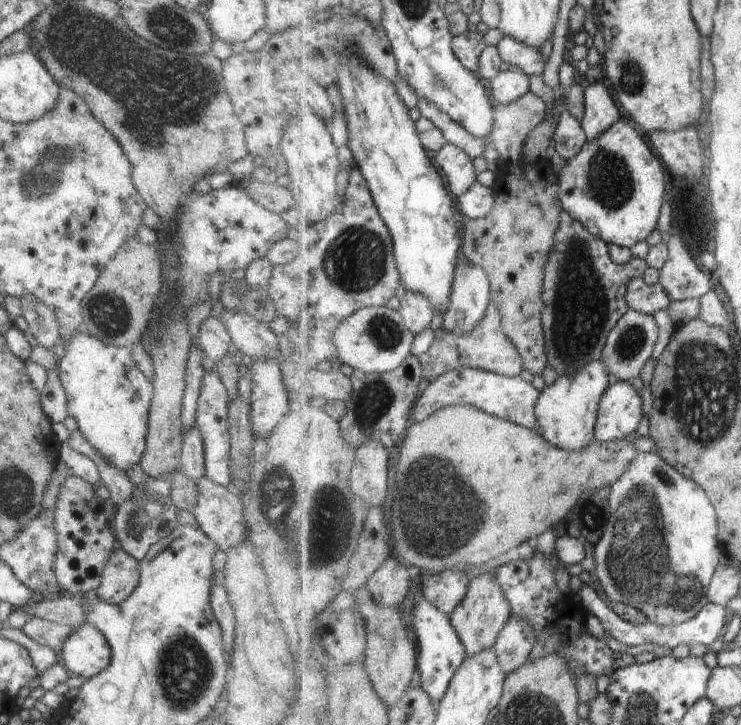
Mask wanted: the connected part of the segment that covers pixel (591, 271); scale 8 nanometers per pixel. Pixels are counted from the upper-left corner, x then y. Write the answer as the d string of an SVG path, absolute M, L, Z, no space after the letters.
M568 210L563 212L563 222L556 234L556 250L548 258L545 270L545 287L543 297L545 309L543 322L547 335L547 349L550 362L559 375L576 375L582 368L603 358L607 341L611 332L619 324L620 319L630 310L627 292L635 278L646 276L646 270L651 266L647 259L632 257L630 262L621 265L612 257L611 245L603 238L598 238Z

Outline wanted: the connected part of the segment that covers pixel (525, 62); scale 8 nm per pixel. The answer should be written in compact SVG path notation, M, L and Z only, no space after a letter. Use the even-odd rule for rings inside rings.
M505 36L497 44L502 58L508 64L520 66L529 73L546 72L546 63L541 64L538 52L532 46L528 46L526 42L516 40L516 36Z

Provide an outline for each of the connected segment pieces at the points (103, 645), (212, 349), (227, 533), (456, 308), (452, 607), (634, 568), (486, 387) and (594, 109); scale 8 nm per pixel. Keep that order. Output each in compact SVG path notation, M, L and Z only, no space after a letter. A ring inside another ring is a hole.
M86 620L68 634L59 652L71 675L91 679L108 668L112 650L104 634Z
M215 314L200 324L198 344L208 354L208 358L219 361L228 352L233 351L232 337L220 316Z
M205 476L196 482L198 489L198 498L196 498L196 506L192 513L198 521L200 529L214 544L216 548L223 552L228 552L230 548L242 544L246 540L247 526L245 523L245 510L243 502L238 495L228 490L220 484L214 484L212 480L208 480Z
M466 258L456 268L450 310L439 323L458 336L472 334L486 318L493 302L491 278L484 266Z
M444 570L444 574L430 574L424 582L423 595L441 611L454 615L470 592L471 576L467 572Z
M652 452L640 453L640 456L632 462L630 470L618 482L613 484L610 498L612 498L612 508L614 508L612 516L616 518L616 522L610 524L608 532L602 536L602 540L594 548L597 576L603 588L602 590L606 591L610 602L617 601L630 604L646 612L649 621L656 622L660 626L676 626L695 618L710 603L708 590L710 590L712 580L714 580L715 574L719 570L721 565L720 559L725 551L720 538L719 514L716 510L716 505L712 502L711 495L708 494L708 491L703 486L700 486L700 483L694 482L694 480L688 478L687 475L679 471L674 465L666 462L660 453Z
M465 367L447 372L438 380L425 384L424 391L414 409L413 421L427 420L446 406L470 404L492 416L527 426L531 431L541 432L540 419L537 415L541 394L533 382L524 380L522 376L510 378L490 370Z
M595 82L586 88L586 112L583 127L589 140L604 136L620 118L620 108L604 83Z

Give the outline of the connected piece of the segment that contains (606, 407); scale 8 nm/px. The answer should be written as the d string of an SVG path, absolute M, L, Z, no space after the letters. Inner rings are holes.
M619 380L600 404L596 439L618 442L636 432L644 420L644 400L631 381Z

